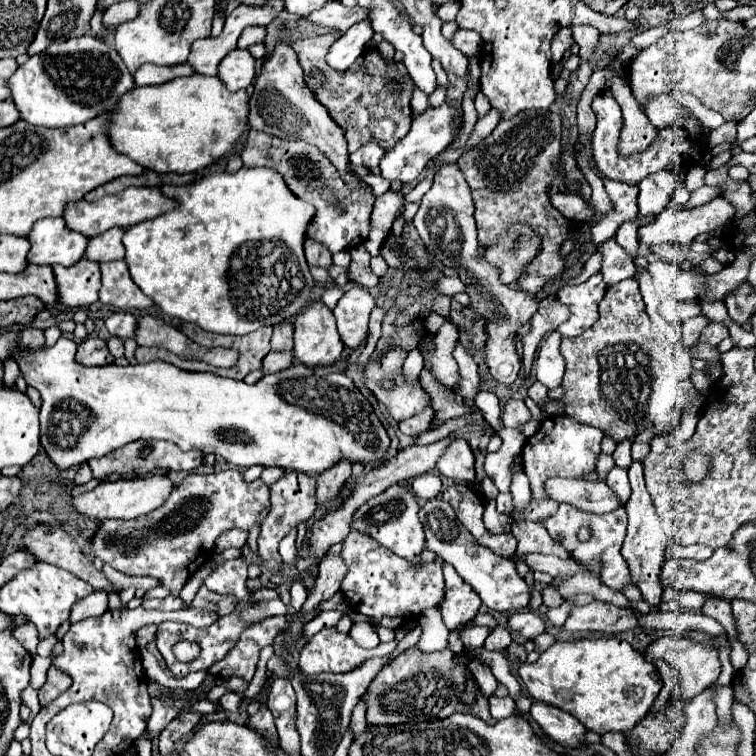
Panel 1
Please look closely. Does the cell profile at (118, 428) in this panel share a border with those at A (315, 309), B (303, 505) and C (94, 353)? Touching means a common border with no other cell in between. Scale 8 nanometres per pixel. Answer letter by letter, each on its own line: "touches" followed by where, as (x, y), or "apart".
A: touches (305, 366)
B: touches (301, 472)
C: touches (88, 365)

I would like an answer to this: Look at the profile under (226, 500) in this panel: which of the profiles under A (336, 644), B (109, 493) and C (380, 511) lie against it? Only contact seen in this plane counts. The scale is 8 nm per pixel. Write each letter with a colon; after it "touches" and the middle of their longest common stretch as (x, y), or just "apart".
A: apart
B: touches (157, 507)
C: apart

